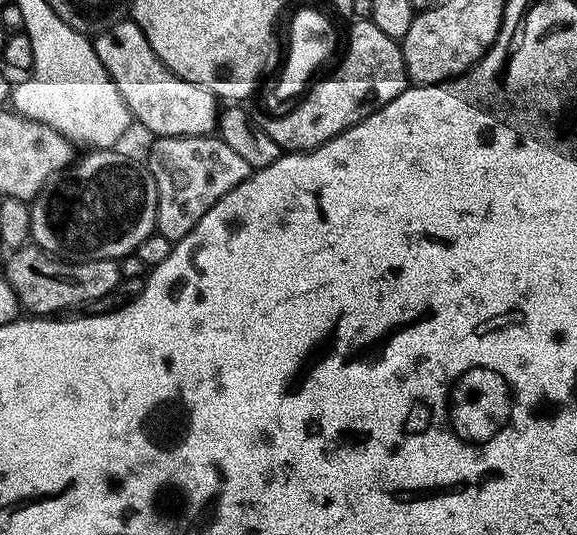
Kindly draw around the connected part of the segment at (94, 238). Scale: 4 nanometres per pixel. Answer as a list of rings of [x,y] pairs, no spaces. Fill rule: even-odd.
[[[88,150],[85,156],[73,159],[72,163],[62,172],[56,173],[51,180],[45,184],[44,189],[39,194],[32,197],[30,207],[30,230],[32,231],[30,240],[35,247],[41,248],[43,252],[50,256],[57,257],[69,262],[78,260],[120,260],[132,253],[135,253],[136,247],[141,244],[145,238],[151,236],[156,231],[156,187],[152,181],[152,175],[143,163],[135,164],[128,156],[116,152],[120,150]]]

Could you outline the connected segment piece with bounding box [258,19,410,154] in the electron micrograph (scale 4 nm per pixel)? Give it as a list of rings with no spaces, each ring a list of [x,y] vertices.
[[[353,19],[351,23],[348,28],[348,45],[344,48],[344,57],[341,58],[340,65],[325,80],[316,80],[291,105],[293,108],[289,112],[284,112],[281,116],[259,117],[260,128],[266,130],[266,134],[270,134],[270,138],[274,138],[274,142],[278,142],[278,146],[285,153],[313,152],[315,148],[333,140],[338,134],[361,124],[377,108],[385,108],[390,102],[394,102],[394,98],[398,98],[398,94],[402,94],[405,88],[409,87],[403,47],[394,38],[390,38],[390,34],[378,30],[378,26],[374,26],[372,20]]]

